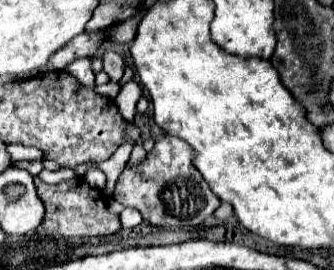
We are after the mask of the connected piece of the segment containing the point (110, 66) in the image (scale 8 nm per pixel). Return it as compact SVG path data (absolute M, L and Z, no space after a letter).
M105 52L103 56L103 70L109 74L111 82L119 82L123 76L123 58L117 52Z

